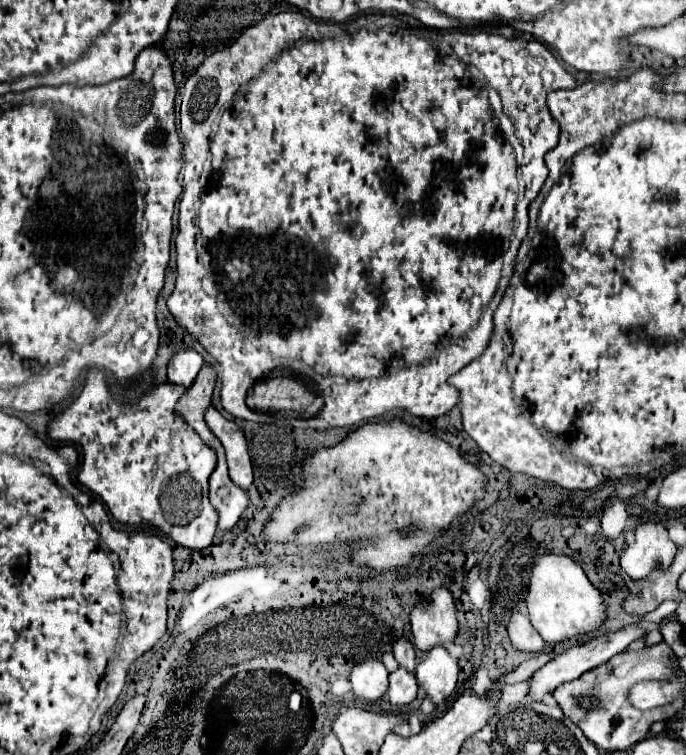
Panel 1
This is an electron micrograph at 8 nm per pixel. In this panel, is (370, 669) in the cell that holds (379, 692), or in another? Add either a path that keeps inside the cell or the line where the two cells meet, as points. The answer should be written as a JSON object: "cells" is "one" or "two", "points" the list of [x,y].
{"cells":"one","points":[[372,682]]}

